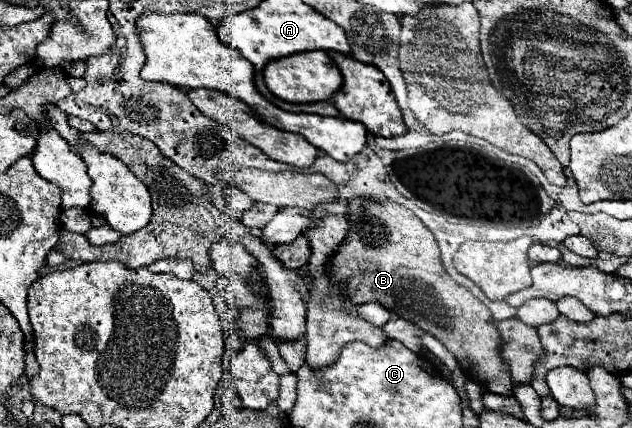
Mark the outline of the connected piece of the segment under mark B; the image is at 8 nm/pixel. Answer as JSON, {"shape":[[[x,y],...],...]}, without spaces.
{"shape":[[[363,196],[349,200],[347,220],[349,220],[349,234],[339,244],[339,250],[327,262],[327,274],[331,282],[329,290],[341,294],[345,306],[377,302],[395,316],[417,324],[417,328],[429,332],[439,342],[443,342],[445,348],[457,358],[461,368],[471,378],[475,378],[475,382],[481,382],[493,394],[513,396],[515,384],[511,380],[507,362],[501,356],[503,340],[491,318],[491,312],[467,288],[455,284],[451,276],[445,272],[433,232],[405,206],[391,200],[367,200]]]}

